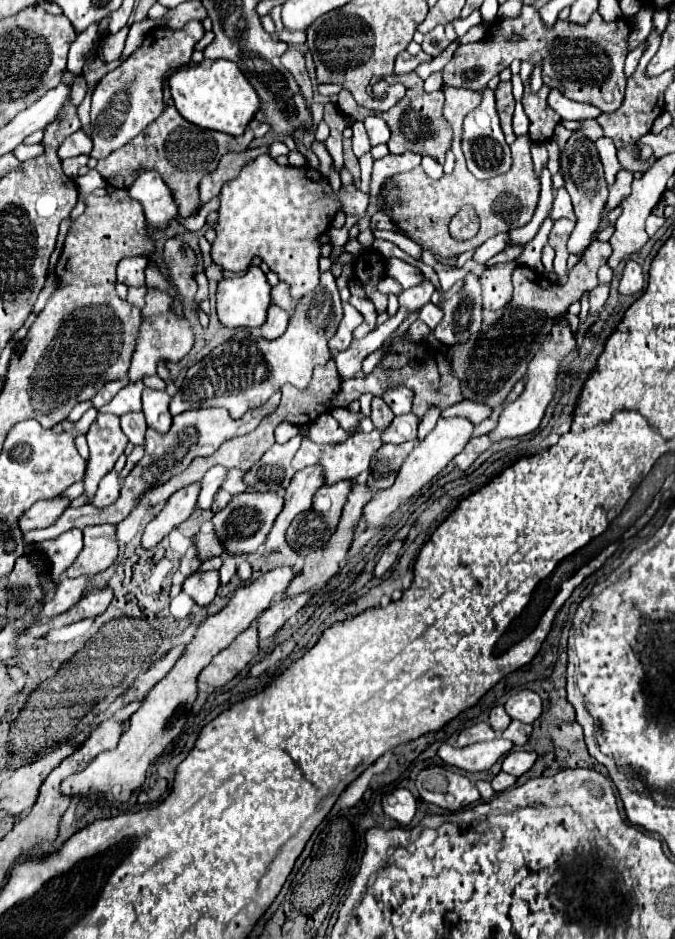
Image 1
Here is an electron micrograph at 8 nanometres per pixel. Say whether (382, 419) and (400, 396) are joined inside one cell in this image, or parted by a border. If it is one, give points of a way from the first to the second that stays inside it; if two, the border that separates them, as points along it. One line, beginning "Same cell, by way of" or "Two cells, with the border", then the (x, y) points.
Two cells, with the border (383, 398), (389, 404), (389, 407), (391, 407), (393, 413), (396, 416)

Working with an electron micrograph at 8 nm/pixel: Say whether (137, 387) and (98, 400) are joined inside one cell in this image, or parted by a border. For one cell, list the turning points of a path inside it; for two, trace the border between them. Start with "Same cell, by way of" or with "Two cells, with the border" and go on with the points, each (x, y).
Two cells, with the border (98, 410), (103, 405), (110, 403), (113, 397), (130, 382)

